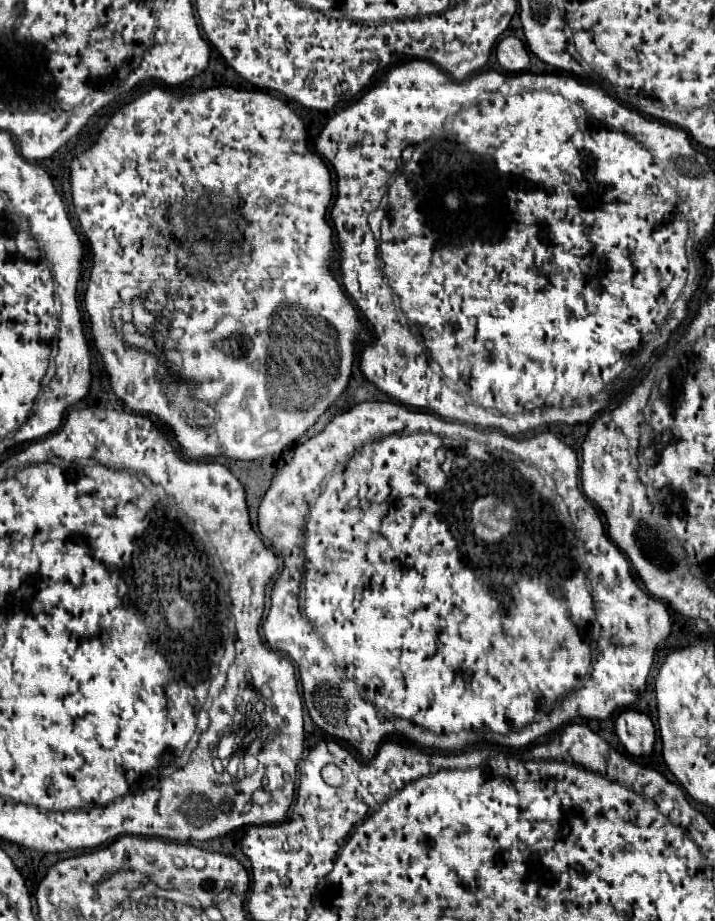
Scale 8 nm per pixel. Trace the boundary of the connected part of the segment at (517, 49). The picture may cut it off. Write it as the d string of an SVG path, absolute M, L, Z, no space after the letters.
M507 36L497 46L497 60L507 72L521 72L529 66L529 50L523 40Z

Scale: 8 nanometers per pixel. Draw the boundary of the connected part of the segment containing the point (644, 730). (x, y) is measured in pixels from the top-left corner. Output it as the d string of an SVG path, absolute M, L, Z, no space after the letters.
M637 710L619 712L615 720L615 734L633 756L649 756L653 750L655 726L645 714Z

